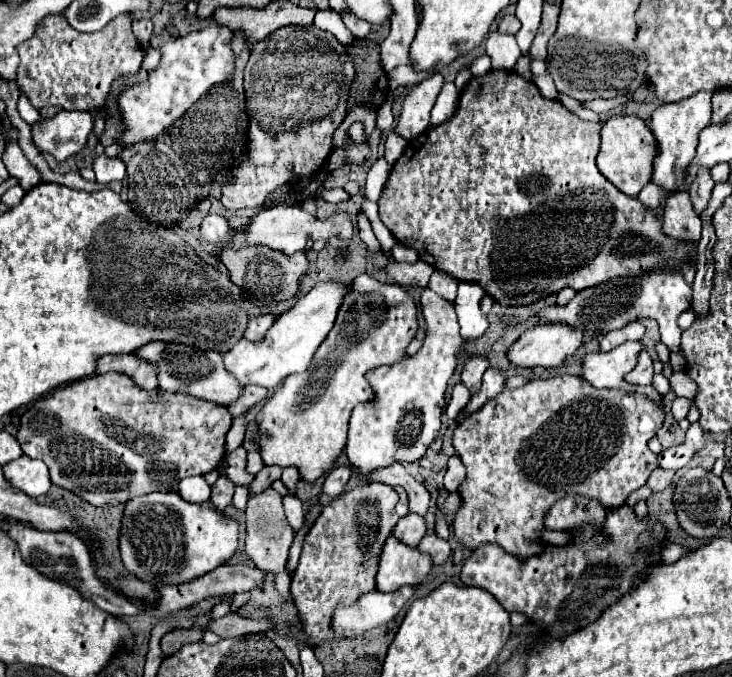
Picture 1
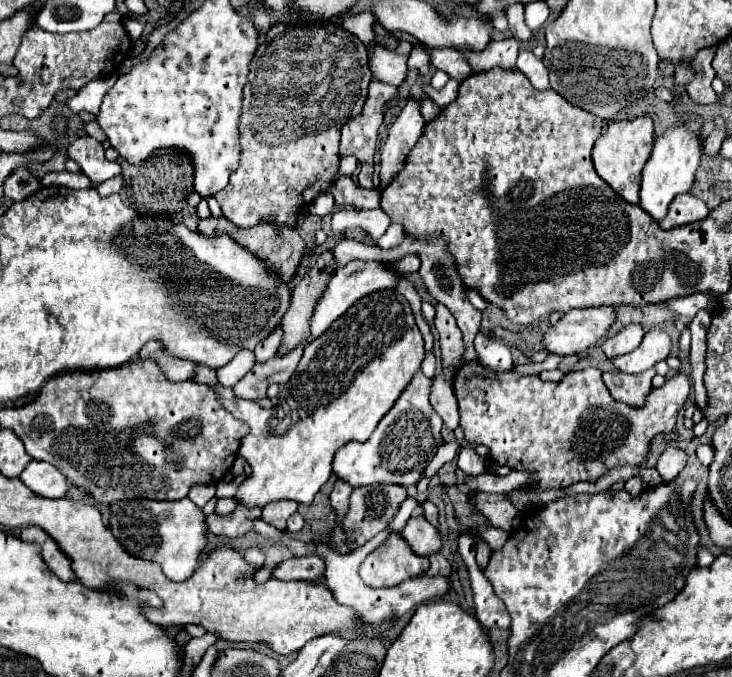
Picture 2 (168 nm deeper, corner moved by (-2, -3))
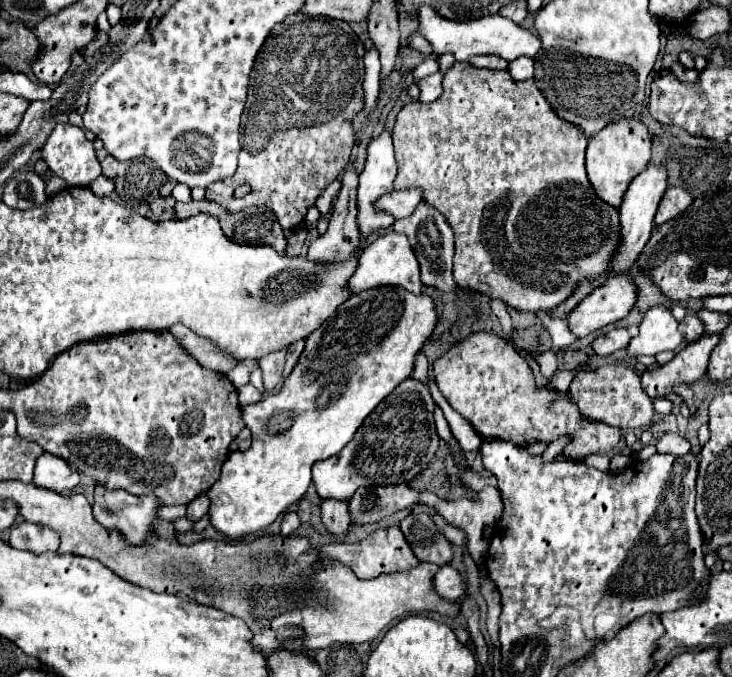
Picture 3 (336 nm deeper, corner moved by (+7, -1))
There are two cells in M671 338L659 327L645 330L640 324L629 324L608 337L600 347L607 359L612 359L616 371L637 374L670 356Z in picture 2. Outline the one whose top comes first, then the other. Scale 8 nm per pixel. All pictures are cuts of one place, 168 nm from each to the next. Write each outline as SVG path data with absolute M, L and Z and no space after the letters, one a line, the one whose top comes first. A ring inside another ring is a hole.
M629 324L614 336L608 337L600 347L607 359L614 359L622 354L632 352L637 346L640 346L645 333L646 330L640 324Z
M659 327L646 330L640 346L637 346L632 352L612 359L615 370L627 374L637 374L650 370L656 362L666 360L670 356L671 338L667 331L663 331Z

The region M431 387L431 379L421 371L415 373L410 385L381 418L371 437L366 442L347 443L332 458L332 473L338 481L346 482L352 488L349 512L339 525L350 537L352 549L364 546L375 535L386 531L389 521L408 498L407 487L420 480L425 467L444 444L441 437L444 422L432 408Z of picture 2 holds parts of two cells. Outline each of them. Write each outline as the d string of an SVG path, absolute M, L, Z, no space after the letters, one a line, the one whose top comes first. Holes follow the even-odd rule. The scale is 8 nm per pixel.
M418 371L399 396L391 410L381 418L366 442L352 441L339 449L332 458L332 473L338 481L346 482L352 489L362 486L396 484L410 487L423 476L425 467L444 440L441 427L444 422L432 408L430 391L432 380Z
M378 484L352 489L349 512L343 523L339 525L350 537L349 543L352 545L352 549L364 546L375 535L378 535L381 531L386 531L389 521L397 514L403 502L406 502L406 498L408 498L407 489L405 486L396 484Z

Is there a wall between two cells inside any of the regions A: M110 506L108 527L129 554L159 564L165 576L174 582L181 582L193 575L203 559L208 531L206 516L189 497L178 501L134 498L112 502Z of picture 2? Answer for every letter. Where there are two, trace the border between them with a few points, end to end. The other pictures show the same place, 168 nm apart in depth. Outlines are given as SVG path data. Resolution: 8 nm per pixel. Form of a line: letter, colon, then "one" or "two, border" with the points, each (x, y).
A: one

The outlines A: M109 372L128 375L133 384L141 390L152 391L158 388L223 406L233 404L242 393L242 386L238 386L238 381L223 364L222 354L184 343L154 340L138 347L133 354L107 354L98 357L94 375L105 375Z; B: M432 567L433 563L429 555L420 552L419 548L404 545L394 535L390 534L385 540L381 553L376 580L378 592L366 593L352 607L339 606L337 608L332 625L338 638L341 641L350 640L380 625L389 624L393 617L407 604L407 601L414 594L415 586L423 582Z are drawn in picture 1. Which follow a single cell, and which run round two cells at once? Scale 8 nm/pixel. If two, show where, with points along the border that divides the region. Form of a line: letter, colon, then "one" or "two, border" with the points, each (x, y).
A: two, border (131, 354), (142, 358), (153, 368), (158, 387)
B: two, border (414, 587), (406, 585), (392, 592), (378, 592)

